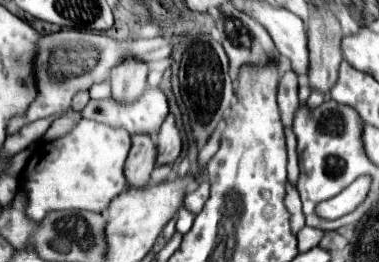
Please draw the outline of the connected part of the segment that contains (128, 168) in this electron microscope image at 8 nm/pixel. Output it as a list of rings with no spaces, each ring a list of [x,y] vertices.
[[[135,135],[125,165],[127,189],[143,189],[143,185],[149,183],[149,175],[155,167],[155,157],[157,157],[157,147],[153,139],[147,135]]]

